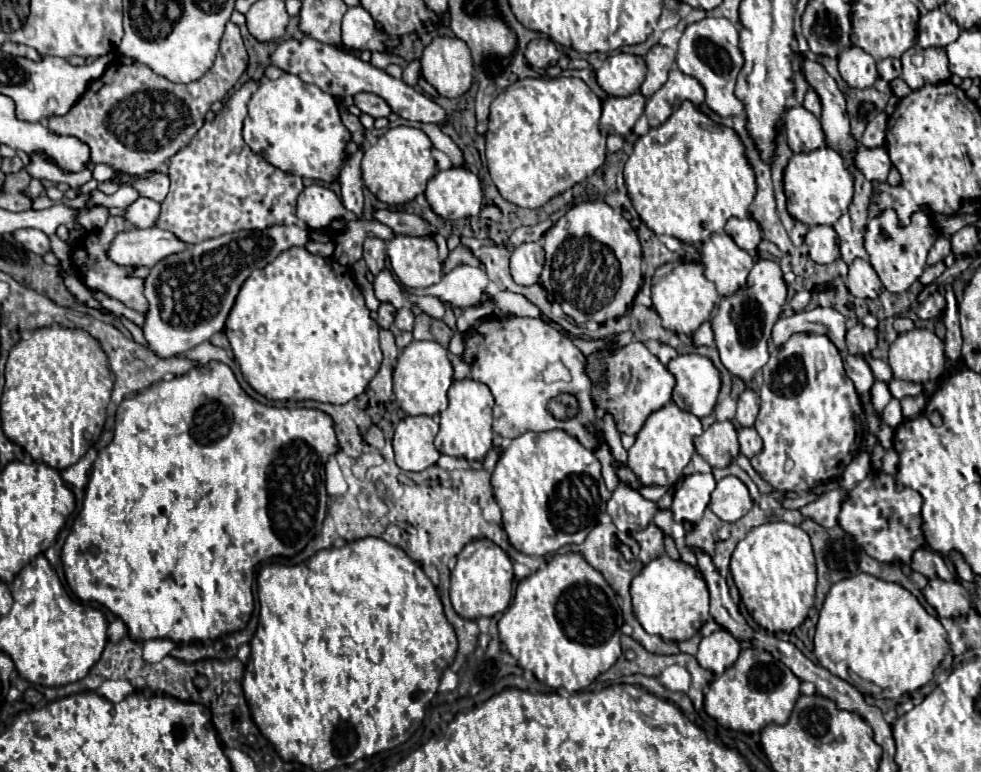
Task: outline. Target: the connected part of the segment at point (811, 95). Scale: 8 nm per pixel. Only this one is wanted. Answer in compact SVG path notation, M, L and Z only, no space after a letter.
M812 88L806 92L806 98L804 98L804 108L806 108L808 112L812 112L816 118L820 118L822 104L820 104L820 98L818 98L818 94L816 94Z

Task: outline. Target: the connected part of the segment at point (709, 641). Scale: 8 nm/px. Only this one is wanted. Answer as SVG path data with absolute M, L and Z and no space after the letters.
M718 630L706 638L702 638L696 660L702 668L712 670L714 674L722 674L726 668L730 668L742 650L742 644L730 636L726 630Z

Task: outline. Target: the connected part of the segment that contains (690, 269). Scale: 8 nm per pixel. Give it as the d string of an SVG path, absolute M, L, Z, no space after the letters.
M678 262L678 264L666 264L658 268L658 272L652 278L652 302L654 310L660 314L664 328L672 332L680 332L690 336L698 330L702 322L706 322L712 314L714 304L718 302L718 292L714 282L706 280L704 268L700 262Z

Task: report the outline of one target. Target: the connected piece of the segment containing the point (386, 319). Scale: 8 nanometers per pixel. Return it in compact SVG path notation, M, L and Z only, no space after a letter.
M380 304L380 308L378 308L378 326L380 328L384 328L384 330L388 330L392 324L394 324L394 314L396 314L396 308L392 306L392 304Z

